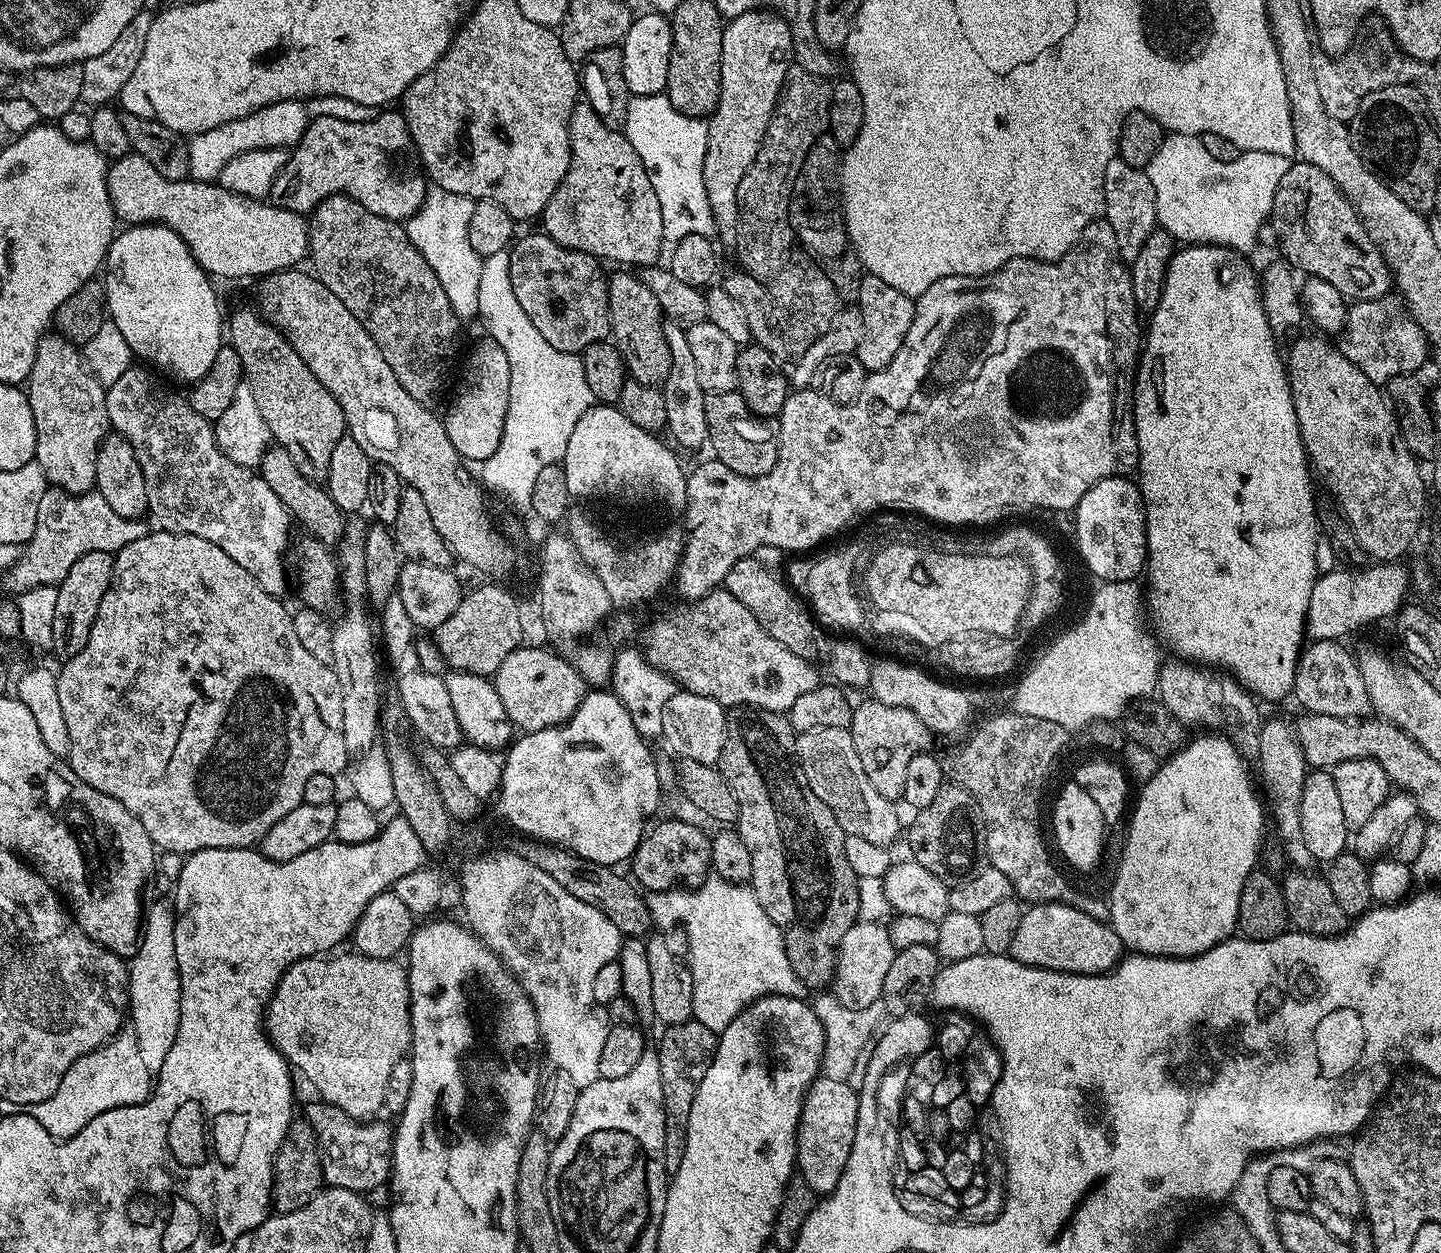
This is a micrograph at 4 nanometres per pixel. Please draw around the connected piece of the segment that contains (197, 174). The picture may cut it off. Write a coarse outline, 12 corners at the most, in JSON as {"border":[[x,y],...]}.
{"border":[[303,100],[274,102],[191,137],[190,176],[219,181],[230,158],[293,149]]}

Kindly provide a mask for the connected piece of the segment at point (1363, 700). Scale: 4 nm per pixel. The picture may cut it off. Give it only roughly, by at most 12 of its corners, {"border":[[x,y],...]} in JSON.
{"border":[[1339,640],[1301,651],[1292,692],[1308,714],[1369,715],[1356,656]]}

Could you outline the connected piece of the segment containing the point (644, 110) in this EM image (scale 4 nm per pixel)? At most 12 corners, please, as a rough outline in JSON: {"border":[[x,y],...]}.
{"border":[[632,96],[622,131],[658,194],[665,241],[711,237],[707,123]]}

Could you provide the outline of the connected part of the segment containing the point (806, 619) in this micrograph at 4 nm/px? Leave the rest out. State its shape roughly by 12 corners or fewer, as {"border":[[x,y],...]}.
{"border":[[750,555],[727,588],[770,638],[807,657],[814,617],[805,601]]}

